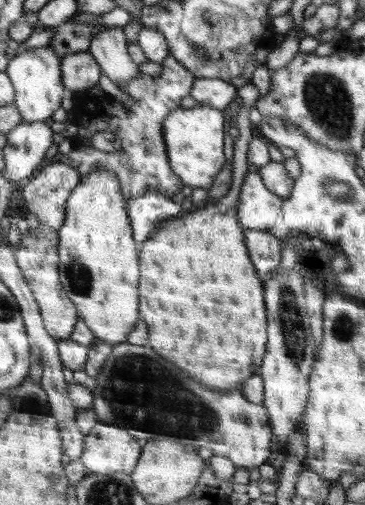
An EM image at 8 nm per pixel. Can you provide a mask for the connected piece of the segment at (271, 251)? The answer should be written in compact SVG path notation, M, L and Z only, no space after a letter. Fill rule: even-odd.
M249 229L246 230L246 241L250 247L250 258L258 267L259 278L263 282L269 280L281 262L282 241L263 230Z

